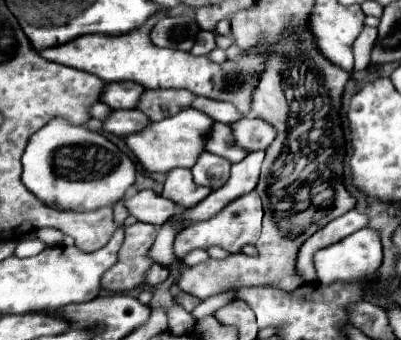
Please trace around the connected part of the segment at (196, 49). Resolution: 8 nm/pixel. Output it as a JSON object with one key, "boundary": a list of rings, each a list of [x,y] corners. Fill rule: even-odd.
{"boundary":[[[198,31],[196,43],[192,47],[192,55],[208,55],[216,47],[214,43],[214,31]]]}

